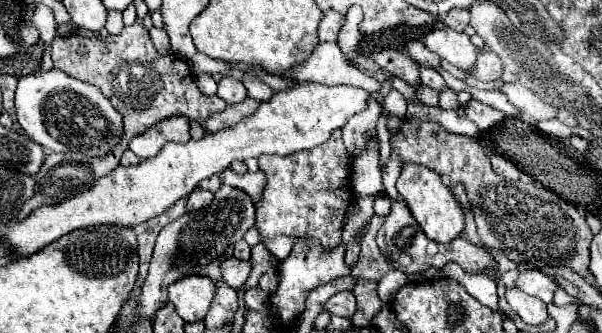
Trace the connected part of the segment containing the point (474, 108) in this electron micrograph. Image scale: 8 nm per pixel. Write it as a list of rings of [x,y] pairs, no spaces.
[[[471,100],[467,104],[461,106],[461,112],[459,116],[471,120],[473,124],[477,124],[479,130],[487,130],[487,128],[493,128],[495,124],[501,124],[505,120],[505,114],[487,106],[487,104],[481,104],[477,100]]]

